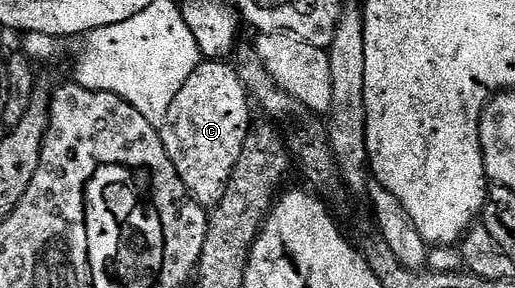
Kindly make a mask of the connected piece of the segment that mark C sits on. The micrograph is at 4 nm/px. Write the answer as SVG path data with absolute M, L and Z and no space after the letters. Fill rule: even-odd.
M207 60L189 74L189 82L181 86L169 114L159 128L159 137L181 178L185 190L208 210L225 198L233 166L241 158L247 133L253 127L253 104L234 67L223 60Z

